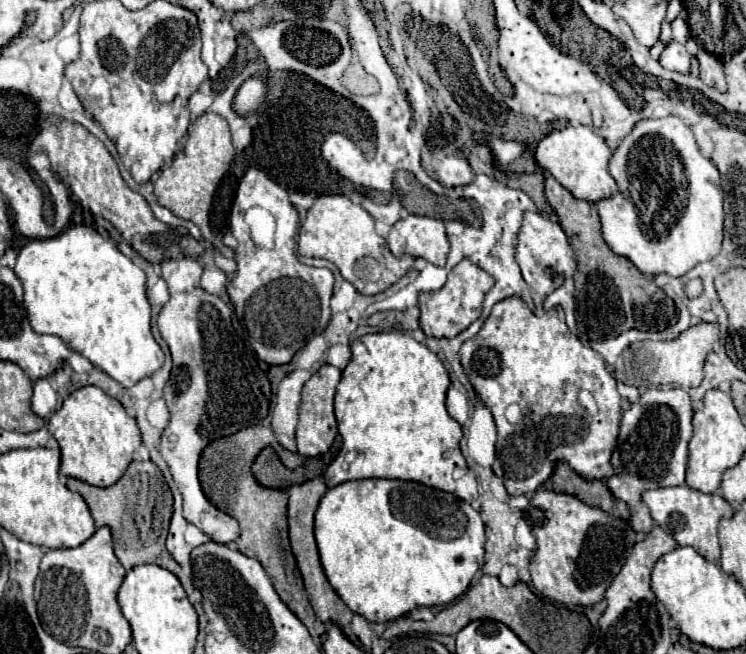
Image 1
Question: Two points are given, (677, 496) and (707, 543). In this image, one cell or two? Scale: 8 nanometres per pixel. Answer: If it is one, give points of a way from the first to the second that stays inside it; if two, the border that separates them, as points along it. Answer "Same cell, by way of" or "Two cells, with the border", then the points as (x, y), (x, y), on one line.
Same cell, by way of (692, 520)

